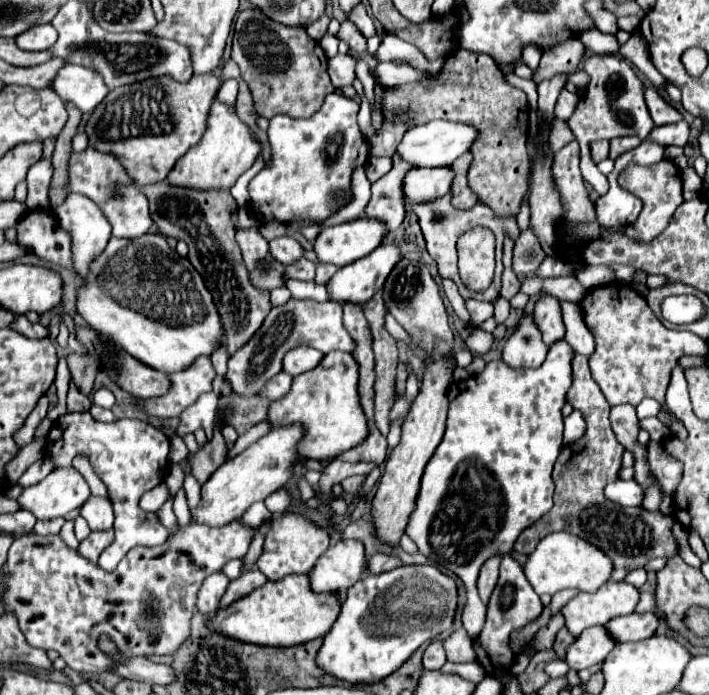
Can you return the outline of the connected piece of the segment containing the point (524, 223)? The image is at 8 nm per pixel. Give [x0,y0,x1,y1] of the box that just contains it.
[517,188,530,232]

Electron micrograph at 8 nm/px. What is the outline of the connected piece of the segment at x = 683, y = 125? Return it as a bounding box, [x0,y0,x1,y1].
[651,120,691,146]

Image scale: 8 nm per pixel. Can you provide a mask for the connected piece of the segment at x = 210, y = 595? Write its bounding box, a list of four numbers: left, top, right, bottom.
[197,572,229,614]

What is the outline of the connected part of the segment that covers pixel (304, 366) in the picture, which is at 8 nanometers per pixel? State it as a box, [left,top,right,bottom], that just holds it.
[283,346,323,376]

